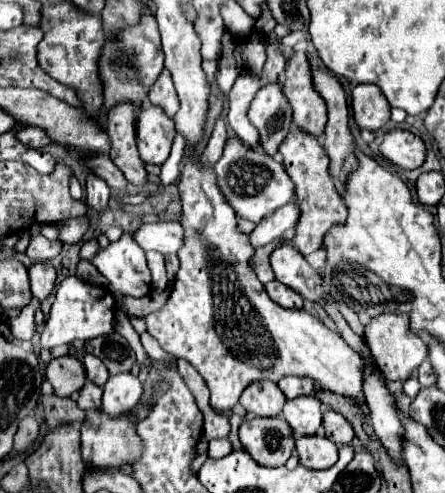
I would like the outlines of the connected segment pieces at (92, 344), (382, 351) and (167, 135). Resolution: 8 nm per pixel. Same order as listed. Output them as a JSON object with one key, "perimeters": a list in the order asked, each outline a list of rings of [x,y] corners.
{"perimeters":[[[[117,331],[85,341],[85,351],[99,357],[111,375],[117,375],[119,371],[131,371],[131,365],[135,363],[135,351]]],[[[383,313],[369,321],[365,327],[365,339],[369,343],[369,349],[377,361],[377,367],[389,381],[405,381],[409,379],[415,369],[423,363],[427,357],[427,343],[423,337],[415,335],[409,329],[409,317],[405,313]]],[[[145,105],[137,117],[137,149],[145,163],[163,165],[175,137],[175,123],[157,107]]]]}

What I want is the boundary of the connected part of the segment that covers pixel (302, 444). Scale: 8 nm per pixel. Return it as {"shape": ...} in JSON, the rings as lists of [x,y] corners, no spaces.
{"shape":[[[305,435],[295,441],[299,461],[307,469],[327,469],[337,461],[337,445],[327,437]]]}

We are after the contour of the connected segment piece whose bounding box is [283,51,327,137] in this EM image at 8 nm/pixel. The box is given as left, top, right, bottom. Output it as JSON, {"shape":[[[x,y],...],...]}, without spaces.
{"shape":[[[305,51],[293,53],[289,61],[289,69],[285,73],[283,93],[287,95],[293,107],[293,115],[295,115],[293,121],[305,131],[309,131],[311,135],[319,137],[327,123],[327,105],[323,97],[315,91],[313,75]]]}

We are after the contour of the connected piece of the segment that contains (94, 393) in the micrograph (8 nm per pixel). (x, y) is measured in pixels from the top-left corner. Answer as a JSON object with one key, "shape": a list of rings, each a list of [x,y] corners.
{"shape":[[[87,381],[83,385],[83,389],[79,391],[79,399],[77,399],[77,405],[81,409],[95,409],[95,407],[101,407],[101,395],[103,395],[103,389],[97,387],[95,383]]]}

